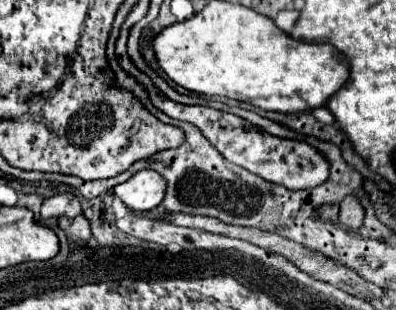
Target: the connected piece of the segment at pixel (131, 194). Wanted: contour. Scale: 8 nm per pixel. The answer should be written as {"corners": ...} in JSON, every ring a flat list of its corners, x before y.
{"corners":[[151,170,133,174,127,182,113,188,113,194,133,212,149,212,165,196,165,180]]}

